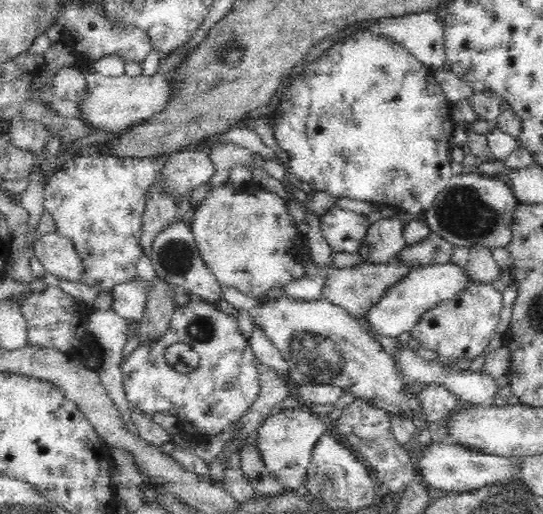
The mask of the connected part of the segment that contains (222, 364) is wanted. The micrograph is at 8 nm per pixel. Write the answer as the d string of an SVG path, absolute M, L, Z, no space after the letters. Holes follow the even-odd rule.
M199 298L178 306L163 336L141 341L130 356L121 358L119 368L133 410L145 417L167 412L177 417L195 438L221 435L230 425L240 425L261 392L262 381L253 351L248 338L239 330L237 319ZM177 342L190 344L200 354L197 370L183 374L167 364L166 348Z

